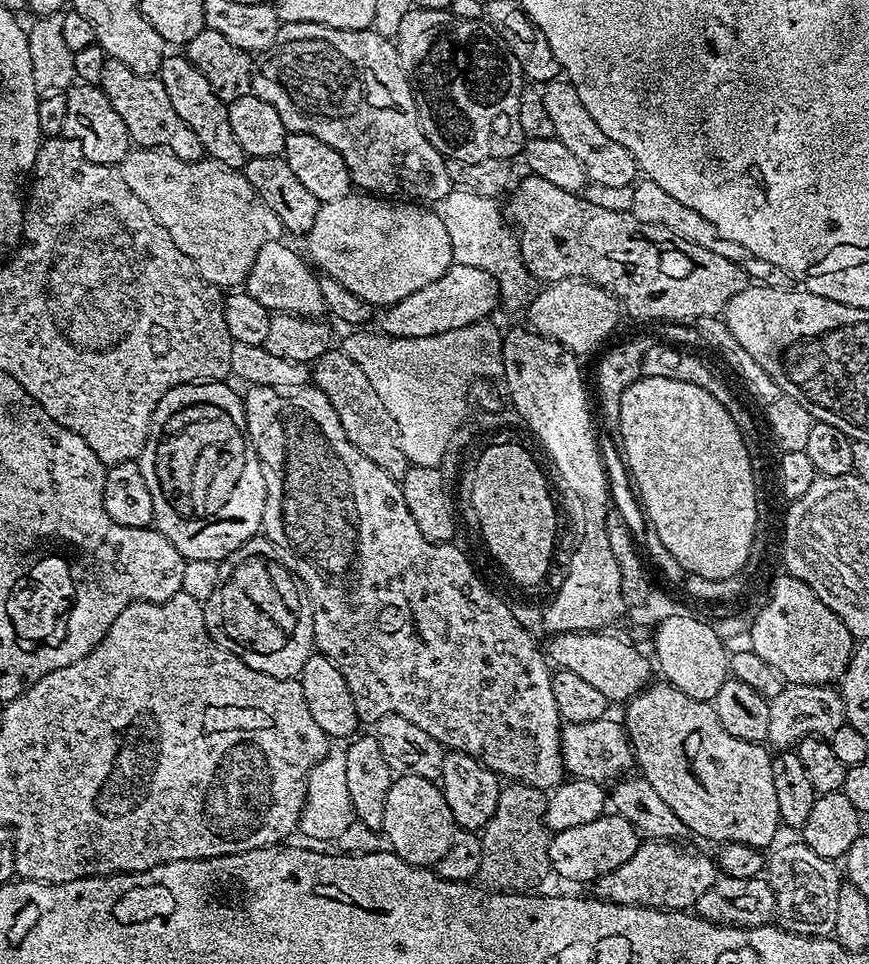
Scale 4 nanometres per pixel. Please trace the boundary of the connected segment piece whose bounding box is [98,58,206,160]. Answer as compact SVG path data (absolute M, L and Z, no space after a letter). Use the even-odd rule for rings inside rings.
M109 58L106 66L102 66L98 87L106 94L106 98L110 98L110 106L118 110L118 118L126 122L128 137L136 148L163 148L183 160L205 159L206 153L202 142L198 142L198 134L194 134L194 130L190 130L190 126L178 118L159 75L134 74L130 66Z

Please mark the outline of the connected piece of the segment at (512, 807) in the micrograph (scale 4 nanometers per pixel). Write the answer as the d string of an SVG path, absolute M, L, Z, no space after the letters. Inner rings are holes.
M512 782L501 787L498 806L494 806L490 822L482 829L482 866L478 880L483 887L493 892L522 892L531 889L531 884L543 874L544 868L546 872L549 867L550 833L544 821L545 799L545 793L541 789L532 788L523 782Z

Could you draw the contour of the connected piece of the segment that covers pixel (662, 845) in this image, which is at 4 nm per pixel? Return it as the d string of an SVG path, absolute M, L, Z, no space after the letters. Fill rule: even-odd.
M645 839L618 866L618 870L610 870L610 874L602 874L594 881L595 899L608 900L612 904L632 904L636 908L659 908L661 910L688 910L695 905L696 900L710 888L718 875L716 861L711 855L708 856L691 856L688 852L680 849L681 845L676 842L667 840L650 840Z

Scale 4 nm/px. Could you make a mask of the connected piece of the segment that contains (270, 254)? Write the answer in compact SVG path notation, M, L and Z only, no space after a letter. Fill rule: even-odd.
M280 240L266 242L266 246L258 250L258 258L254 258L254 266L246 281L246 290L250 298L258 298L258 302L262 302L262 306L266 306L273 314L289 312L295 316L323 317L326 305L320 276L310 267L309 261L301 256L294 249L287 248Z

